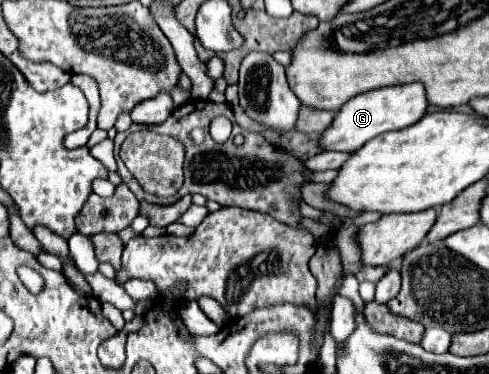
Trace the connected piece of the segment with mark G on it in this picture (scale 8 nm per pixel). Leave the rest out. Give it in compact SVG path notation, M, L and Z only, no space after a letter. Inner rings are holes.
M410 83L410 85L394 85L394 87L380 87L366 91L362 95L352 97L346 105L342 105L326 133L322 133L318 145L324 151L358 151L366 141L388 133L398 131L408 125L414 125L426 111L426 93L422 83Z

